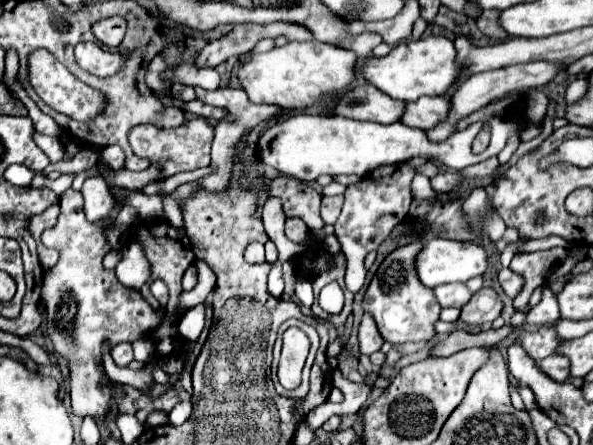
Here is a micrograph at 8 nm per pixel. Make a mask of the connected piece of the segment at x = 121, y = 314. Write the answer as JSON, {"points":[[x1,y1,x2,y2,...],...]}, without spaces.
{"points":[[67,190,61,194,61,214,59,222,55,228,45,230,41,236,41,242,47,248,59,248,61,258,59,262,43,276,43,286,41,286,41,300,47,306,47,334,53,340,55,350,69,360,71,366,71,410,79,418,91,416,91,418,105,418,111,406,111,396,115,390,111,384,105,382,103,372,101,372,101,342,109,340,111,346,119,342,133,342,145,334,149,334,155,328,155,322,159,322,159,314,143,302,141,294,137,290,125,288,117,276,115,270,105,270,101,260,107,252,111,252,111,244,107,242,107,236,101,228,95,228,91,222,87,222,83,214,83,198,81,192]]}

